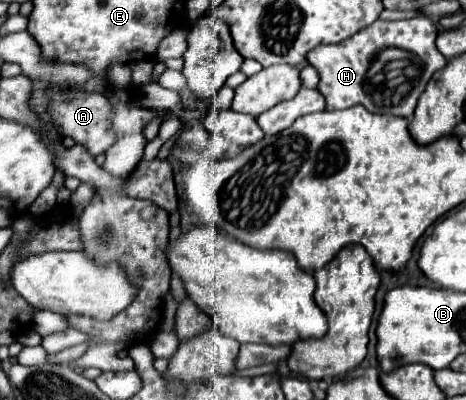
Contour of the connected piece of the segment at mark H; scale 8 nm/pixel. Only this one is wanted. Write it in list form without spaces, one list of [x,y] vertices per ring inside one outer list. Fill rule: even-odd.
[[[416,16],[410,20],[394,20],[394,22],[376,20],[372,22],[372,26],[366,26],[364,30],[356,32],[352,38],[336,46],[320,46],[312,50],[312,54],[308,54],[308,60],[320,76],[318,90],[326,100],[326,110],[340,110],[362,104],[372,114],[392,114],[410,118],[432,74],[446,66],[446,58],[436,50],[434,44],[436,34],[438,34],[436,24],[426,16]],[[390,46],[414,54],[420,66],[418,72],[396,72],[394,76],[388,78],[386,74],[368,76],[368,70],[376,60],[376,56],[380,54],[380,50]]]

